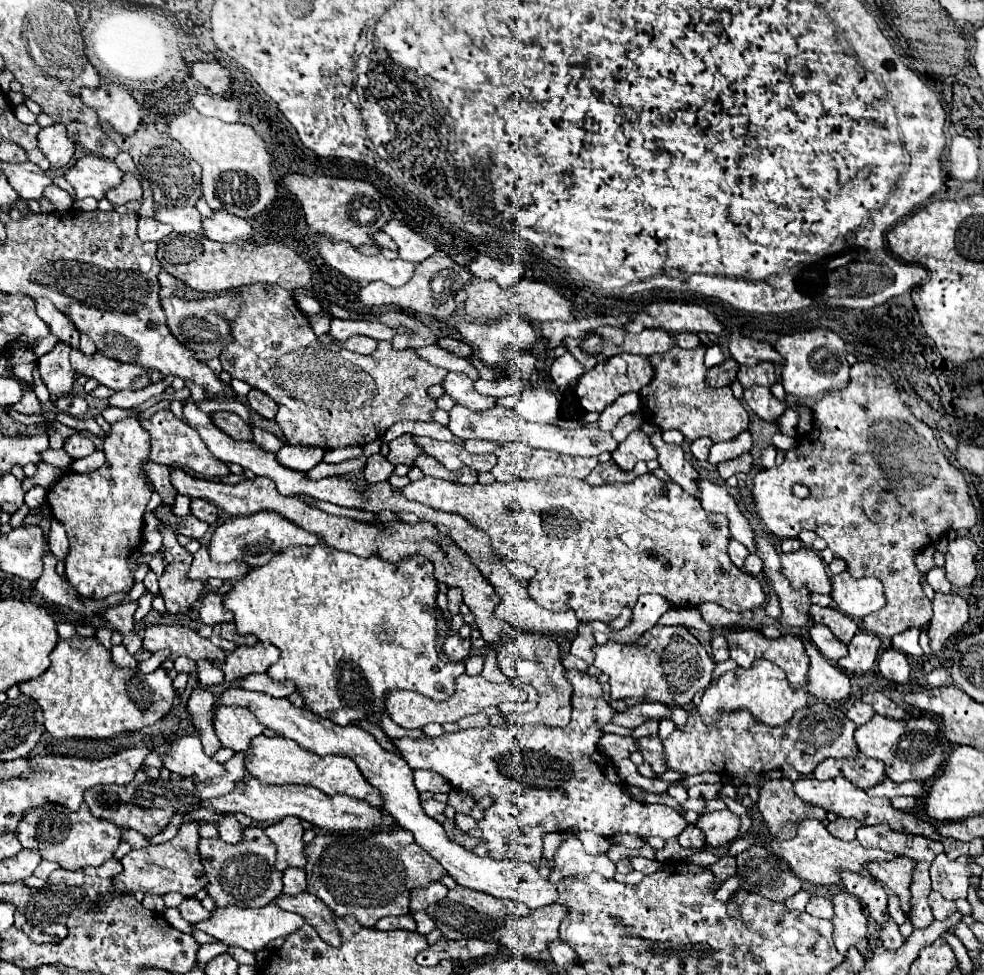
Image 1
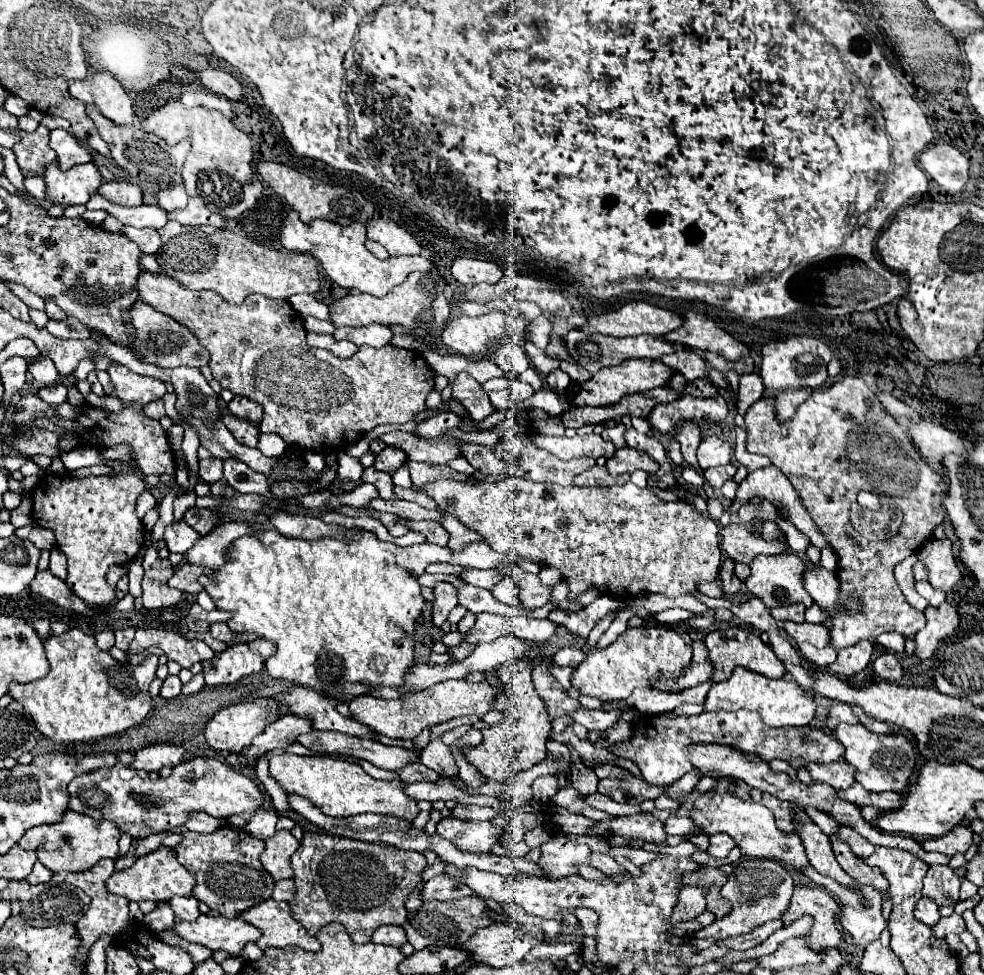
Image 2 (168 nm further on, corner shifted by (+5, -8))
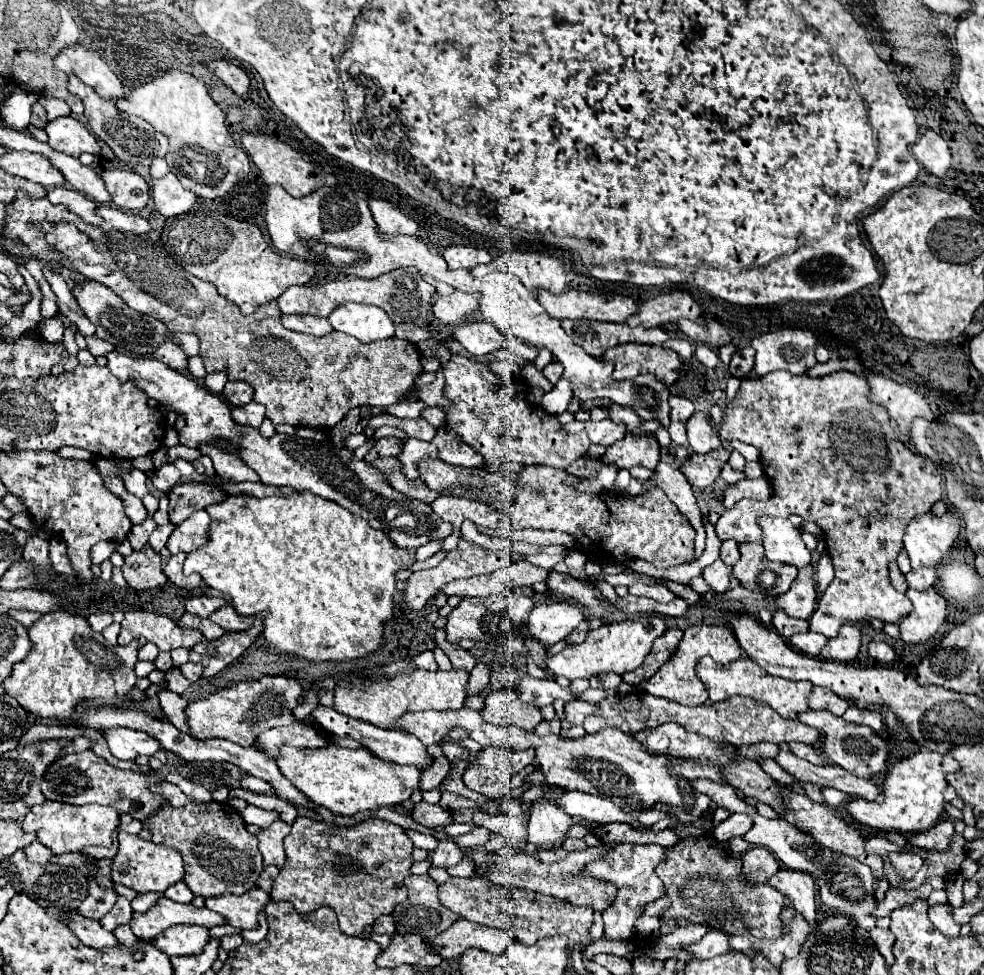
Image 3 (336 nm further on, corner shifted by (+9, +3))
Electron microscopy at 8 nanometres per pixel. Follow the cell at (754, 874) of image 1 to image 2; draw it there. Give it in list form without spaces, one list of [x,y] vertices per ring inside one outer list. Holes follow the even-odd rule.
[[[772,859],[738,861],[734,865],[734,871],[728,875],[728,881],[722,887],[722,897],[730,903],[732,911],[726,917],[716,919],[712,925],[708,925],[692,935],[694,951],[704,951],[720,939],[742,935],[742,933],[748,933],[748,931],[764,925],[766,921],[780,919],[780,915],[788,909],[792,891],[794,891],[794,881],[792,881],[790,873],[784,869],[784,865],[780,865]]]

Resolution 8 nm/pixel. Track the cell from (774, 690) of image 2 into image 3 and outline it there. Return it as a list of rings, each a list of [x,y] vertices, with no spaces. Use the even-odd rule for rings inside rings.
[[[704,656],[700,660],[696,672],[698,672],[696,676],[708,688],[708,694],[710,694],[710,700],[712,702],[728,700],[732,696],[746,696],[746,698],[752,698],[756,702],[768,704],[770,708],[774,708],[784,718],[796,718],[800,712],[806,712],[808,710],[806,698],[812,692],[812,684],[784,680],[784,678],[778,678],[778,676],[770,676],[754,660],[750,660],[746,656],[742,656],[742,658],[734,660],[734,662],[728,662],[728,664],[718,664],[710,656]]]

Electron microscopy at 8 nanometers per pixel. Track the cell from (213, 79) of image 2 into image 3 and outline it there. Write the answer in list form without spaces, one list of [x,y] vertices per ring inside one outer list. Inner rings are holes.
[[[216,60],[212,64],[212,70],[216,72],[216,76],[228,86],[232,88],[238,96],[244,96],[248,92],[248,86],[250,86],[250,78],[248,74],[244,72],[244,68],[236,66],[236,64],[230,64],[230,62],[224,62],[224,60]]]

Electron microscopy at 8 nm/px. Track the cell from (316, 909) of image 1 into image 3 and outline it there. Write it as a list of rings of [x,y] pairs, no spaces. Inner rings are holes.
[[[254,888],[250,892],[244,892],[242,896],[234,894],[220,894],[206,900],[206,906],[220,916],[224,916],[224,924],[230,924],[234,928],[252,930],[258,926],[258,912],[268,904],[270,896]]]

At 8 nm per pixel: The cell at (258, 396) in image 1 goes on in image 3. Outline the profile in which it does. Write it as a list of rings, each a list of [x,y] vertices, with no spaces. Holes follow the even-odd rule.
[[[228,382],[224,386],[224,398],[234,404],[234,406],[244,406],[248,402],[252,402],[252,396],[254,396],[254,390],[248,382]]]

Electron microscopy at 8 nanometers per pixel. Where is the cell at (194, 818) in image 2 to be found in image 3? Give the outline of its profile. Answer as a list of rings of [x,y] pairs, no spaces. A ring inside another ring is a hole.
[[[168,782],[154,784],[152,792],[156,792],[156,794],[160,794],[160,796],[164,796],[164,800],[166,800],[166,802],[170,802],[172,806],[176,806],[176,808],[180,808],[180,806],[184,806],[184,804],[188,804],[188,802],[190,802],[178,786],[168,784]]]

